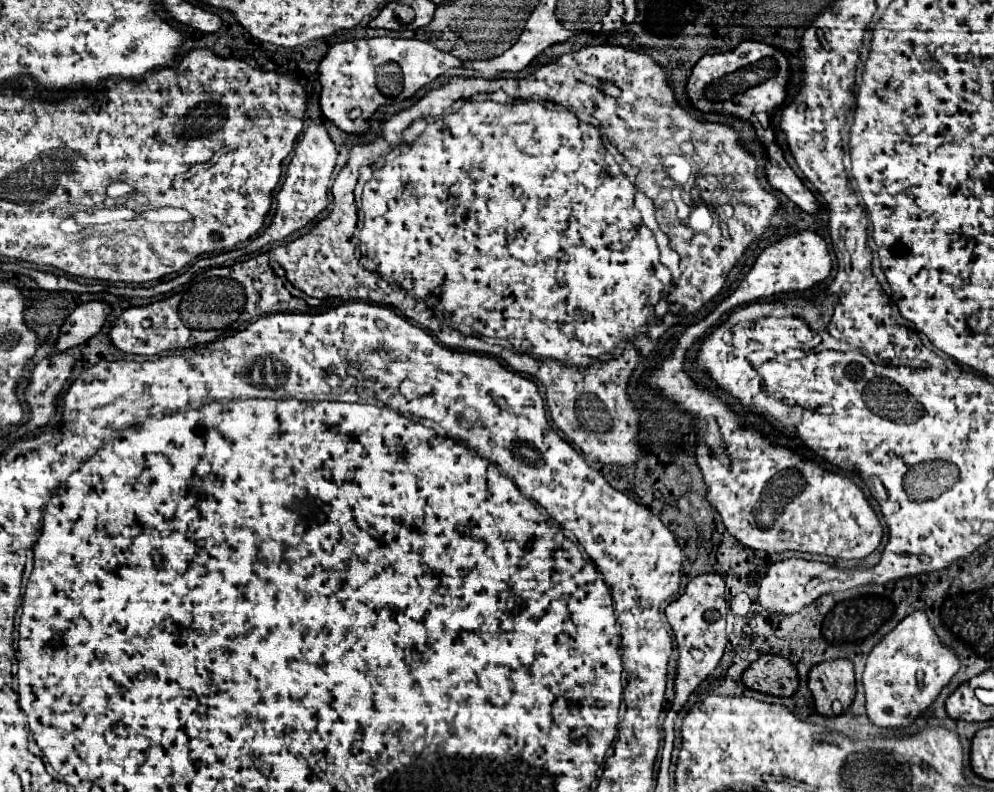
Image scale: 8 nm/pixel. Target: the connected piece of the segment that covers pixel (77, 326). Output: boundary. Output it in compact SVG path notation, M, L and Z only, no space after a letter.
M90 301L78 305L60 327L60 335L54 343L56 351L64 353L66 349L88 341L92 335L96 335L102 329L108 313L110 307L102 301Z

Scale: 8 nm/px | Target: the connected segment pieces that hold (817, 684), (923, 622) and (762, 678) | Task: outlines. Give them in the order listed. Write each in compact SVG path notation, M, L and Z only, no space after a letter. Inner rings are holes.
M836 659L828 663L820 663L810 671L808 687L814 697L816 713L824 717L832 717L832 703L840 701L842 711L854 701L856 683L854 683L854 667L848 659Z
M914 611L898 623L870 653L862 677L866 693L866 715L870 723L882 729L910 727L936 701L942 687L946 687L960 669L958 657L946 649L924 611Z
M762 655L742 675L742 683L752 689L774 697L792 697L798 689L798 673L780 655Z

